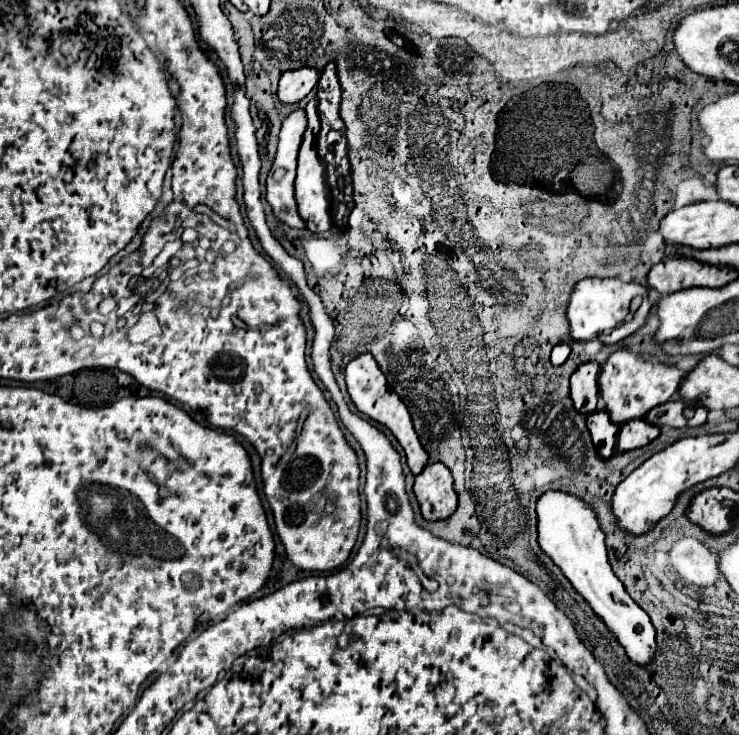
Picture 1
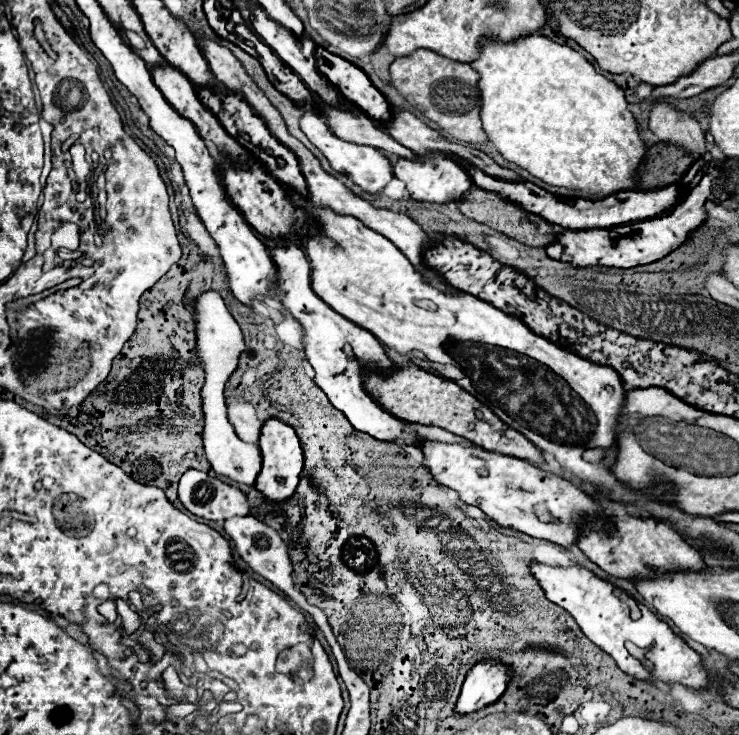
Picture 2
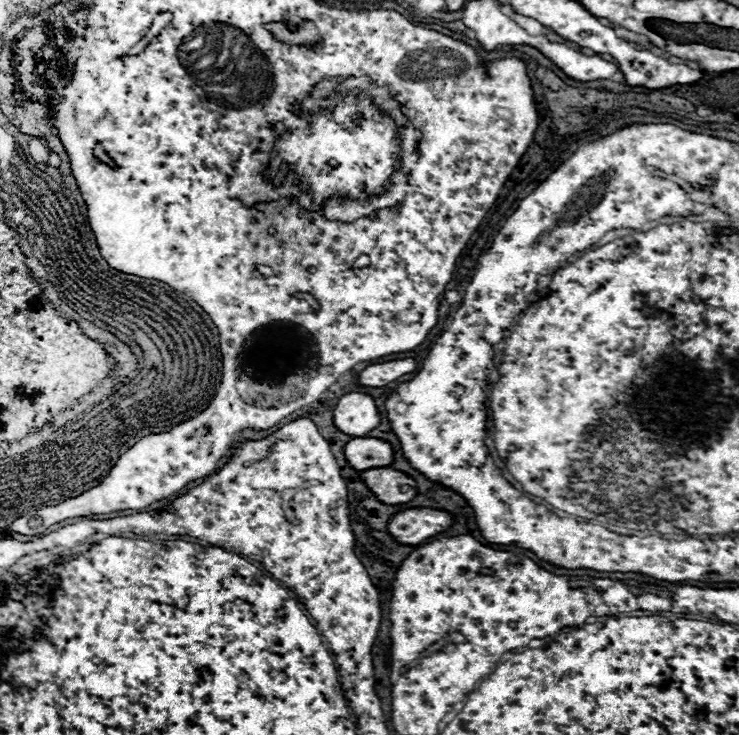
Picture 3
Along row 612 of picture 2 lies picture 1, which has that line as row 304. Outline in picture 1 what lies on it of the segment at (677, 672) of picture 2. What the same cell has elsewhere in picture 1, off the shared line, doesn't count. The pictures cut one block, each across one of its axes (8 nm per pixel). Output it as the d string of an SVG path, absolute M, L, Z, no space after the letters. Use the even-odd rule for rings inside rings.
M584 278L584 280L580 280L580 284L576 284L576 288L572 290L570 304L568 304L570 336L574 340L588 342L588 340L594 340L594 338L602 338L604 334L608 336L608 332L612 332L612 330L616 330L620 326L624 330L626 328L624 324L632 322L632 320L626 320L626 316L630 312L632 298L638 296L638 294L642 294L644 300L642 300L642 306L638 310L638 320L634 318L636 330L646 324L650 308L654 306L654 302L648 298L648 288L646 286L636 284L636 282L624 282L622 278Z

